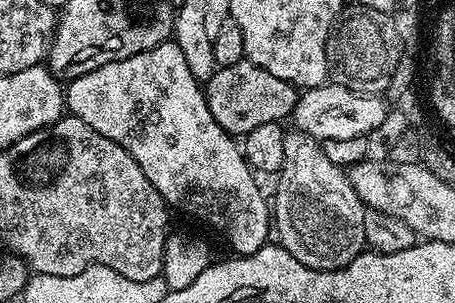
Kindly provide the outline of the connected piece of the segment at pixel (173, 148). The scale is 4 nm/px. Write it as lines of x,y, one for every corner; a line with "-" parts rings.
173,39
164,41
160,46
152,46
152,50
144,50
140,54
132,54
132,58
108,62
108,66
100,66
80,78
69,81
64,88
64,104
68,109
69,115
80,118
80,122
88,122
88,126
92,126
92,130
96,130
96,134
104,134
104,138
124,146
124,150
128,150
128,154
132,154
132,158
140,166
140,170
144,170
148,182
152,182
152,186
156,186
156,190
164,197
167,205
171,209
179,208
180,211
187,212
190,216
195,216
200,223
207,224
214,232
219,232
230,243
231,253
240,256
251,256
256,254
256,250
266,247
272,236
271,201
268,199
267,193
265,196
258,189
258,184
254,181
256,179
255,173
252,171
245,156
242,155
239,141
235,137
229,136
218,125
216,118
212,118
212,110
208,110
208,102
206,101
203,85
194,77
192,70
188,70
188,61
185,60
183,52
180,51
180,46
175,44

